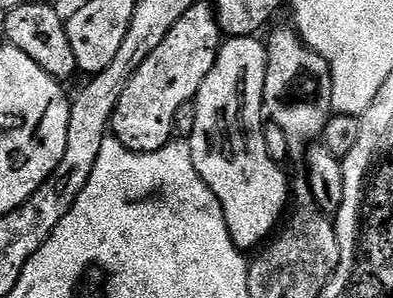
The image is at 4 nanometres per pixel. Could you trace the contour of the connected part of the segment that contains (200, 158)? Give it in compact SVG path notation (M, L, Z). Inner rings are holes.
M249 35L236 39L228 38L220 46L217 61L213 69L209 69L209 77L201 81L201 89L193 100L197 109L197 125L193 125L193 133L189 140L191 160L201 181L209 185L213 197L217 197L225 213L229 237L233 237L233 241L244 253L250 252L250 247L258 248L272 238L273 232L280 226L288 210L292 189L289 179L287 183L286 173L282 171L284 168L277 161L273 161L273 157L269 157L269 149L265 149L263 94L266 72L267 49L262 38Z

